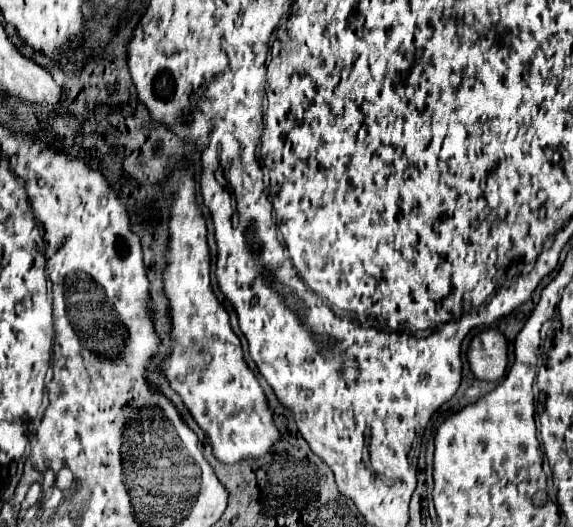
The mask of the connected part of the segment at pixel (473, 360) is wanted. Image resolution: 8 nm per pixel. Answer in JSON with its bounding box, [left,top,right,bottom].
[469,328,509,380]

